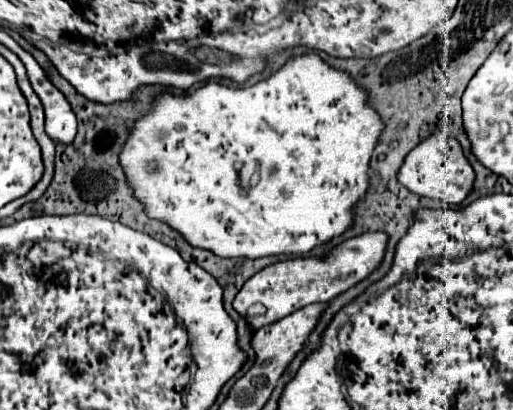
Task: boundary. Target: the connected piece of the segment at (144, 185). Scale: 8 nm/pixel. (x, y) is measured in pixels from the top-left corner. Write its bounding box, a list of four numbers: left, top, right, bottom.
[118,54,384,260]

